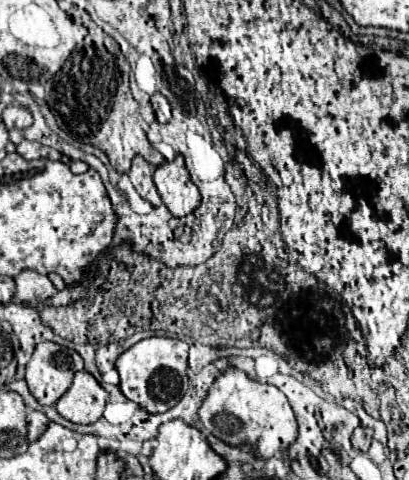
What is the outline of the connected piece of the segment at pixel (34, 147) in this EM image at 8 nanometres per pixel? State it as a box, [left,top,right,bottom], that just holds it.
[18,139,62,161]

